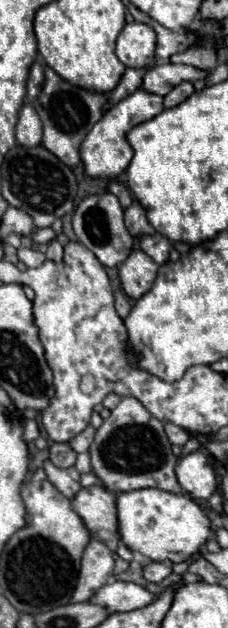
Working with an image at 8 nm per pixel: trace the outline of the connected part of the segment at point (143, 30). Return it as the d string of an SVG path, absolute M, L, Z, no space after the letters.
M125 24L117 38L115 54L127 68L151 66L155 62L155 32L147 24Z

